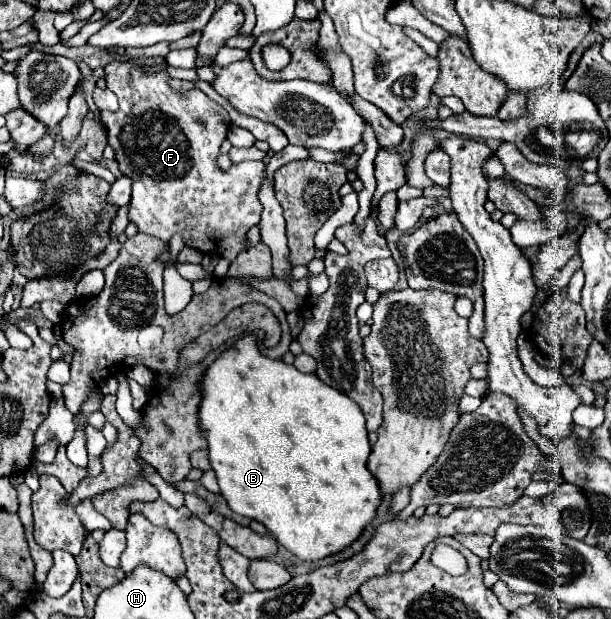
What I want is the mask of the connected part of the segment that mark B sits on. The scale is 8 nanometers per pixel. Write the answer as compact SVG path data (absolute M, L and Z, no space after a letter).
M246 335L236 341L236 345L228 347L224 353L218 355L218 359L204 371L204 377L198 383L200 387L200 405L198 405L198 427L202 429L202 435L206 437L208 443L208 461L212 471L216 473L220 491L224 499L230 503L228 507L244 517L256 519L266 525L266 529L278 539L282 547L286 547L290 553L304 561L316 561L326 555L332 555L346 545L350 545L358 535L362 533L364 525L370 523L376 515L376 509L380 505L380 491L376 479L368 473L366 469L366 459L370 455L370 443L368 443L368 431L366 431L366 417L364 413L356 407L356 403L348 397L344 397L340 391L324 385L314 373L300 373L294 365L286 365L284 361L270 359L260 353L258 349L258 337L256 335Z

